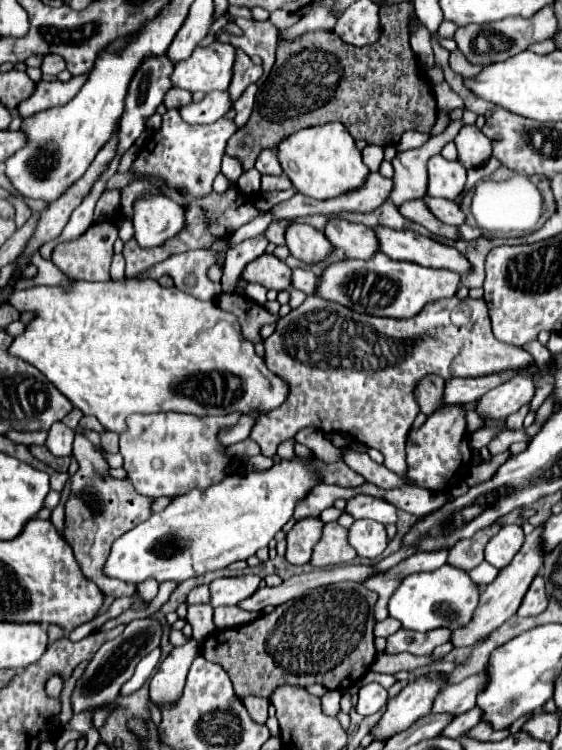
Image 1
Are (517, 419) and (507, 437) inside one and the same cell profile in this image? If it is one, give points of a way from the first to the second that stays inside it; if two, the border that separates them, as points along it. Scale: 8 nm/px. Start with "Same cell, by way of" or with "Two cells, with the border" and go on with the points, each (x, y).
Two cells, with the border (506, 427), (514, 431), (524, 429)

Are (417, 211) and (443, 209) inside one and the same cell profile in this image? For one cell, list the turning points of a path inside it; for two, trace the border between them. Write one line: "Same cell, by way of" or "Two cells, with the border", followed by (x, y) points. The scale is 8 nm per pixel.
Two cells, with the border (423, 199), (427, 203), (429, 210), (431, 210), (431, 212), (439, 220), (441, 220), (443, 224), (458, 227)

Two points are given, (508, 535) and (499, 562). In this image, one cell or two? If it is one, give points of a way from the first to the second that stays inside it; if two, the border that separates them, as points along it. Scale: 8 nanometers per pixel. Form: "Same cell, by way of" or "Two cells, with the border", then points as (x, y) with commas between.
Same cell, by way of (495, 553)

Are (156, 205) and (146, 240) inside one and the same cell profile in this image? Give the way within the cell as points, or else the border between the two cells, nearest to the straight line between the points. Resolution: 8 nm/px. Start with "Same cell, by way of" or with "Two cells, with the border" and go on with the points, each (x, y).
Same cell, by way of (156, 223)

